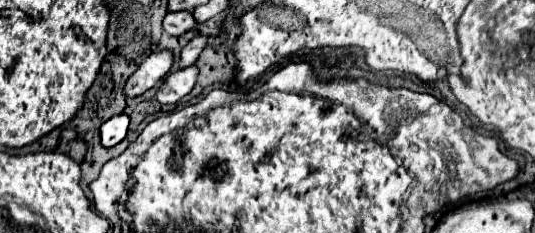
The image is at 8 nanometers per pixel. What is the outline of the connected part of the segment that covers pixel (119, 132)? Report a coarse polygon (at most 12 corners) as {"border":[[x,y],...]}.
{"border":[[115,115],[101,125],[103,147],[121,143],[131,119]]}

